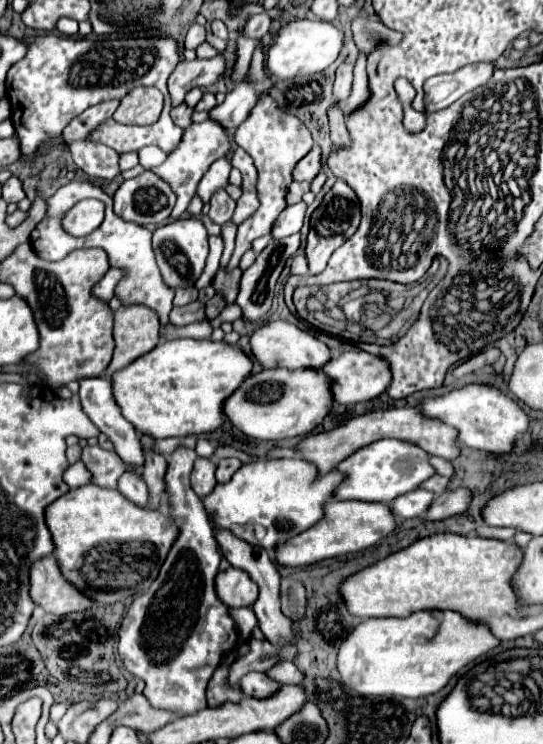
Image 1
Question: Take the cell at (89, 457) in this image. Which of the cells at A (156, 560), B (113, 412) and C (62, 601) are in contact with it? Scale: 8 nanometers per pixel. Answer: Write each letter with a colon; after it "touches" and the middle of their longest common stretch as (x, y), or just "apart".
A: touches (103, 486)
B: touches (119, 457)
C: apart

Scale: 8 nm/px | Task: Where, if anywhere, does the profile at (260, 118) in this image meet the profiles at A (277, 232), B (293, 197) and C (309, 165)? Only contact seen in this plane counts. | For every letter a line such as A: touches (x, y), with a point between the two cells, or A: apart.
A: touches (275, 219)
B: touches (286, 194)
C: touches (298, 162)

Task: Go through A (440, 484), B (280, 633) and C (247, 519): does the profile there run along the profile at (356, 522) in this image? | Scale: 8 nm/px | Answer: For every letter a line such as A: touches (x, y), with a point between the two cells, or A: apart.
A: apart
B: touches (274, 560)
C: touches (307, 529)

